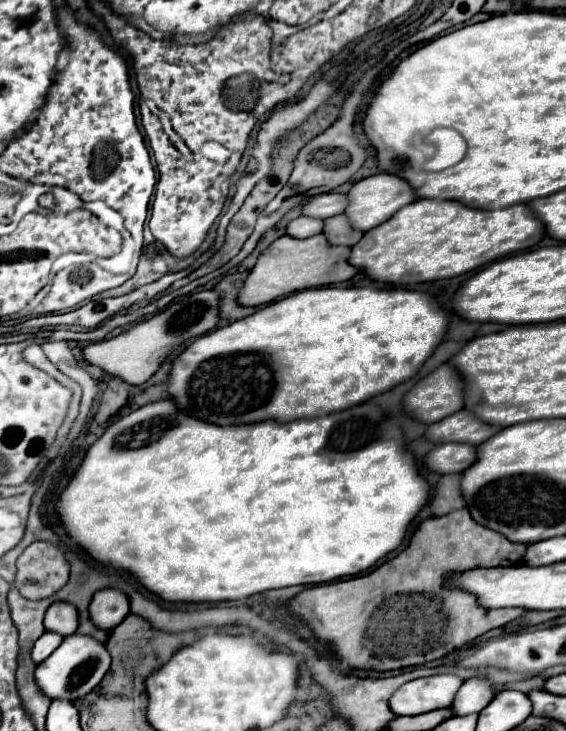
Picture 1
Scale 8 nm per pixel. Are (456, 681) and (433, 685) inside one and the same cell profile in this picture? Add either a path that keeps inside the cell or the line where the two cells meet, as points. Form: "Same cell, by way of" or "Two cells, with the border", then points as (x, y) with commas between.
Same cell, by way of (444, 681)

